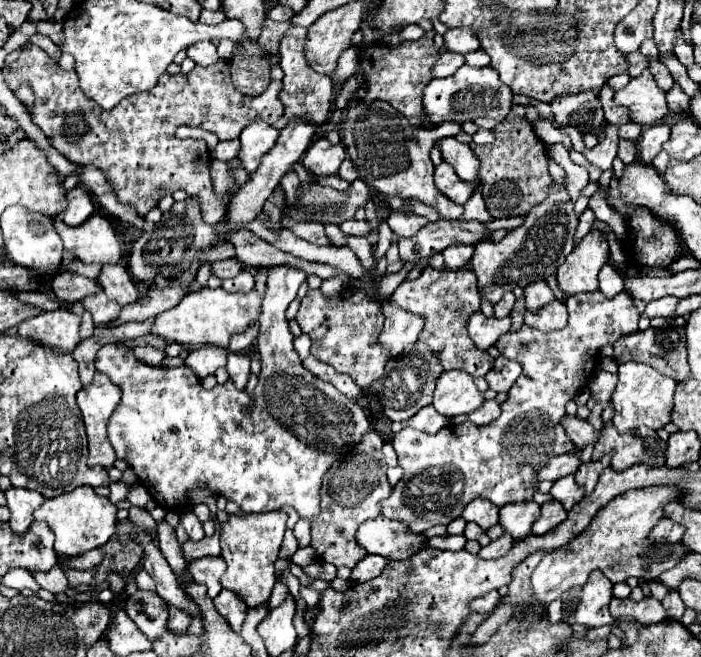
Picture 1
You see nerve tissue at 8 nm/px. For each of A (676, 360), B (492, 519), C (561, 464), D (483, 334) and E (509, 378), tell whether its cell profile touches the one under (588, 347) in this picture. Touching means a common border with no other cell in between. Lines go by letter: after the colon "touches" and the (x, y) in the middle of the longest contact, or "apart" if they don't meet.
A: touches (624, 336)
B: touches (482, 498)
C: touches (548, 462)
D: touches (501, 336)
E: touches (520, 366)

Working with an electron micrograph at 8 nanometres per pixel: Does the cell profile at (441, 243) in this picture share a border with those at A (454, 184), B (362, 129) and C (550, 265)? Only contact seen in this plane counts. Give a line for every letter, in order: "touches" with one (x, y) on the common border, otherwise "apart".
A: apart
B: touches (449, 219)
C: touches (481, 240)

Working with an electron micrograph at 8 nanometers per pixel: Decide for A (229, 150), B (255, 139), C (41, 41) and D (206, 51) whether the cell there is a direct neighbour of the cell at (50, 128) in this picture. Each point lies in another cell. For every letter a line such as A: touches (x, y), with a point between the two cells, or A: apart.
A: touches (229, 140)
B: touches (252, 123)
C: touches (44, 51)
D: touches (207, 65)

